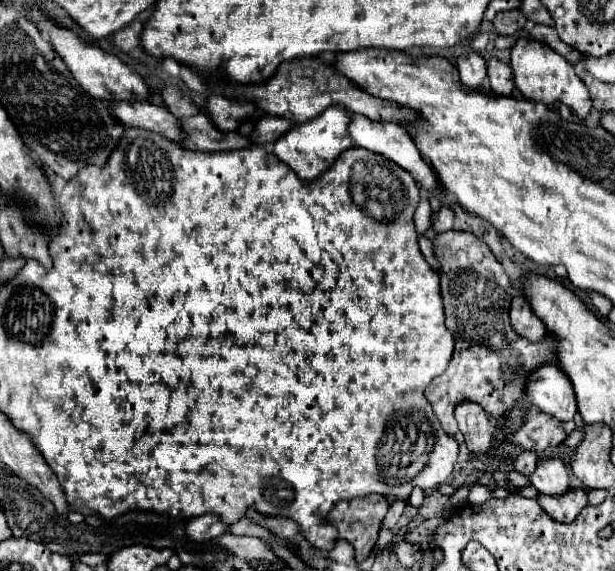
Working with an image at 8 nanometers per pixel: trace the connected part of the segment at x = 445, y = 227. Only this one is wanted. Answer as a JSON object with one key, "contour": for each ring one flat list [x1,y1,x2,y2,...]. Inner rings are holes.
{"contour":[[442,207,438,213,432,215,432,229,438,233,450,231,454,227,454,211,450,207]]}

